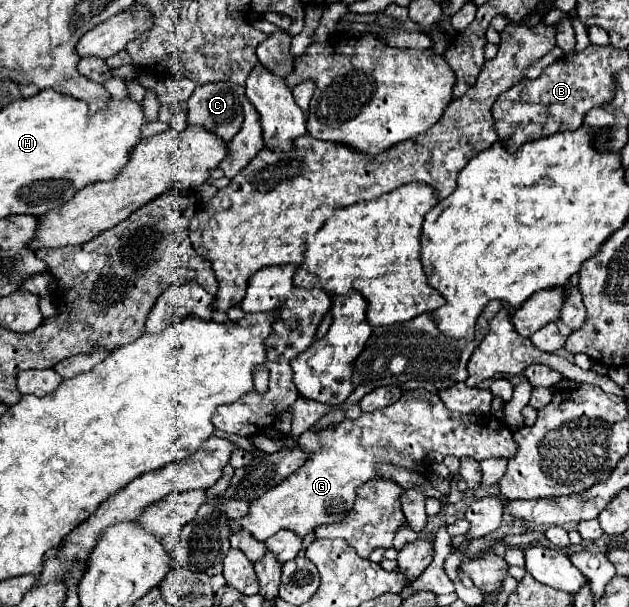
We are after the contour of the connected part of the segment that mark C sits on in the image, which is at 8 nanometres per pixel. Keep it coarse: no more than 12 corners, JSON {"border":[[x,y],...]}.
{"border":[[200,85],[188,125],[230,143],[244,121],[244,87]]}

